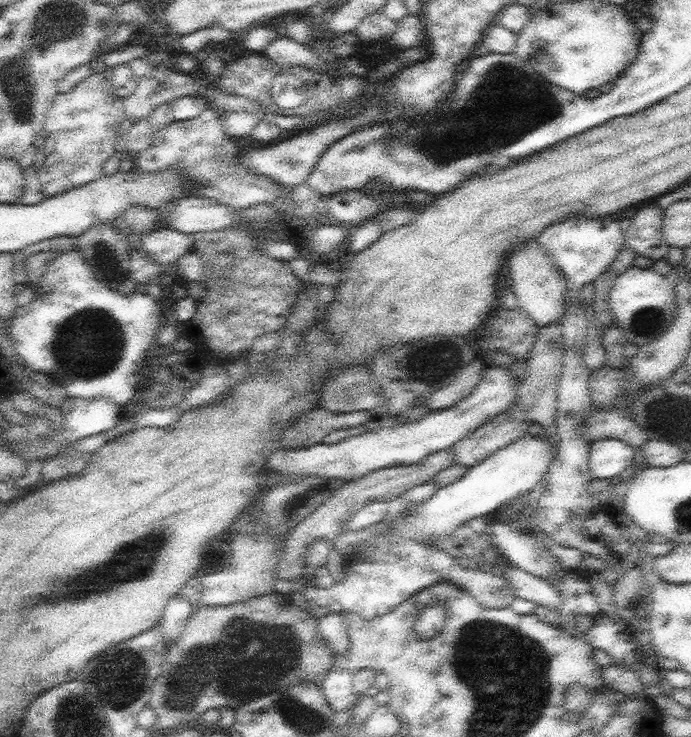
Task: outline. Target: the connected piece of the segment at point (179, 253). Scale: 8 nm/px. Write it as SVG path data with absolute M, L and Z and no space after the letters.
M160 227L151 234L141 236L144 251L161 266L175 264L184 254L193 248L193 234L175 232Z

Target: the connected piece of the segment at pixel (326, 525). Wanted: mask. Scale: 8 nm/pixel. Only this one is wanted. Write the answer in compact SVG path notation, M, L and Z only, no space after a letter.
M450 448L431 454L420 464L398 465L395 467L381 469L362 479L352 480L344 484L343 488L336 490L332 498L320 504L318 508L308 518L305 518L289 532L288 539L284 543L284 553L280 557L278 569L276 569L276 580L299 580L303 577L302 570L305 567L305 555L310 545L320 540L330 540L336 542L340 534L344 532L344 527L348 526L354 513L364 508L366 504L376 501L392 501L400 494L410 490L413 486L430 483L438 472L442 472L450 465L456 464L454 452Z

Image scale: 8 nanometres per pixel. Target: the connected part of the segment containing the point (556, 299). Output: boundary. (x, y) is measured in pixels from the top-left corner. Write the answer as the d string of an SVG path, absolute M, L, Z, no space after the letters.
M537 239L524 242L508 256L506 266L510 268L510 288L517 296L518 306L532 317L535 326L540 329L548 324L561 322L562 316L566 314L568 281L542 244Z

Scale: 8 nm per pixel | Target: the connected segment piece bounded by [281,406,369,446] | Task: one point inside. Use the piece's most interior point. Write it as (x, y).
(312, 427)

